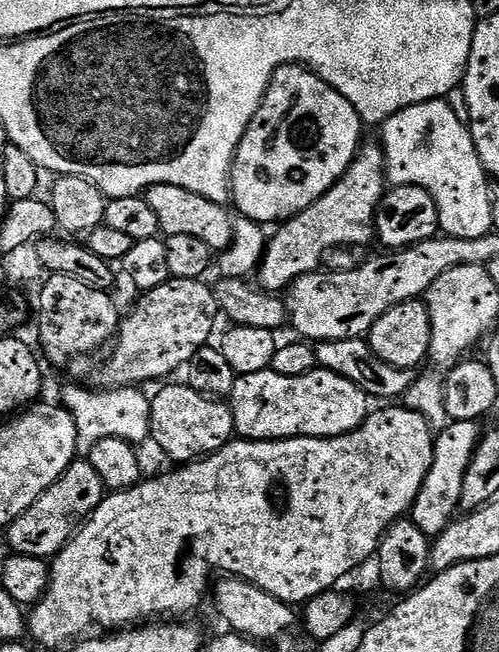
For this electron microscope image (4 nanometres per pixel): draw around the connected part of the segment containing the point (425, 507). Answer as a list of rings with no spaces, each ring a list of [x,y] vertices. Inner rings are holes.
[[[471,420],[452,422],[435,437],[432,446],[432,465],[410,509],[410,519],[416,523],[418,530],[422,530],[422,534],[429,538],[435,538],[446,531],[450,521],[457,515],[464,469],[472,460],[473,451],[478,443],[477,437],[475,435],[472,437],[472,428],[474,424]]]

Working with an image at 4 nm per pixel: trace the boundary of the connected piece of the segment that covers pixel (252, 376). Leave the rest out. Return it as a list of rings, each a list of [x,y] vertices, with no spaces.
[[[319,366],[313,368],[311,372],[302,374],[300,377],[287,377],[271,370],[237,375],[230,393],[230,407],[234,418],[234,426],[236,427],[235,435],[246,440],[292,440],[295,436],[341,436],[343,432],[355,430],[366,419],[370,411],[370,405],[368,404],[370,404],[370,397],[361,388],[354,386],[354,382],[350,382],[333,372],[328,372],[325,368]]]

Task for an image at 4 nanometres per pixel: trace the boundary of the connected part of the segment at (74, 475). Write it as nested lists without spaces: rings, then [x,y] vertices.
[[[86,458],[73,460],[70,467],[17,520],[7,525],[11,551],[18,556],[33,556],[39,560],[56,557],[76,535],[82,521],[103,502],[105,495],[106,489],[102,478],[98,478],[98,470],[94,470]]]

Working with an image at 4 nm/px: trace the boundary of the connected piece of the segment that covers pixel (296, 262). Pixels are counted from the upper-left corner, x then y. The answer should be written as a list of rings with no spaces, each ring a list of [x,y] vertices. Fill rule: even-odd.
[[[361,143],[346,174],[342,174],[342,178],[338,178],[318,202],[281,223],[273,236],[271,233],[264,246],[264,256],[258,263],[259,287],[265,292],[283,293],[296,283],[299,276],[317,271],[331,248],[348,248],[351,244],[368,244],[374,240],[376,211],[385,191],[384,149],[379,143]]]

